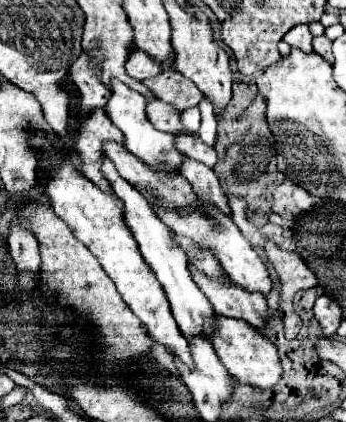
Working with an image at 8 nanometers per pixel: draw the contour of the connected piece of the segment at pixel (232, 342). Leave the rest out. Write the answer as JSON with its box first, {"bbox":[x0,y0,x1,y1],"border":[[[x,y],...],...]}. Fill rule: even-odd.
{"bbox":[205,315,281,389],"border":[[[217,315],[211,319],[213,321],[213,333],[207,333],[205,339],[213,345],[217,357],[221,359],[221,363],[225,365],[225,369],[241,383],[253,385],[253,387],[261,387],[261,389],[269,389],[271,385],[275,385],[281,377],[281,363],[279,363],[279,355],[277,349],[271,341],[263,339],[249,323],[245,323],[243,319],[229,319],[225,315]]]}

